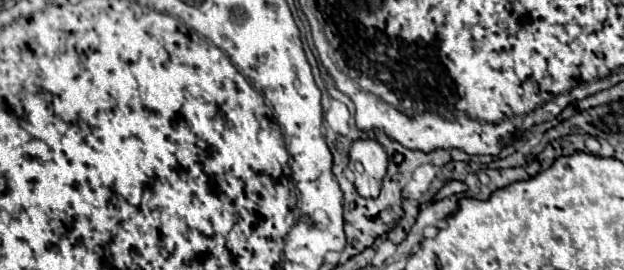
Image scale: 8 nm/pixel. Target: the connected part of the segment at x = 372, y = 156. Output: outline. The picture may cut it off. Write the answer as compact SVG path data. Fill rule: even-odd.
M356 139L350 147L350 169L356 177L354 185L362 197L380 193L382 177L386 175L388 157L376 139Z

